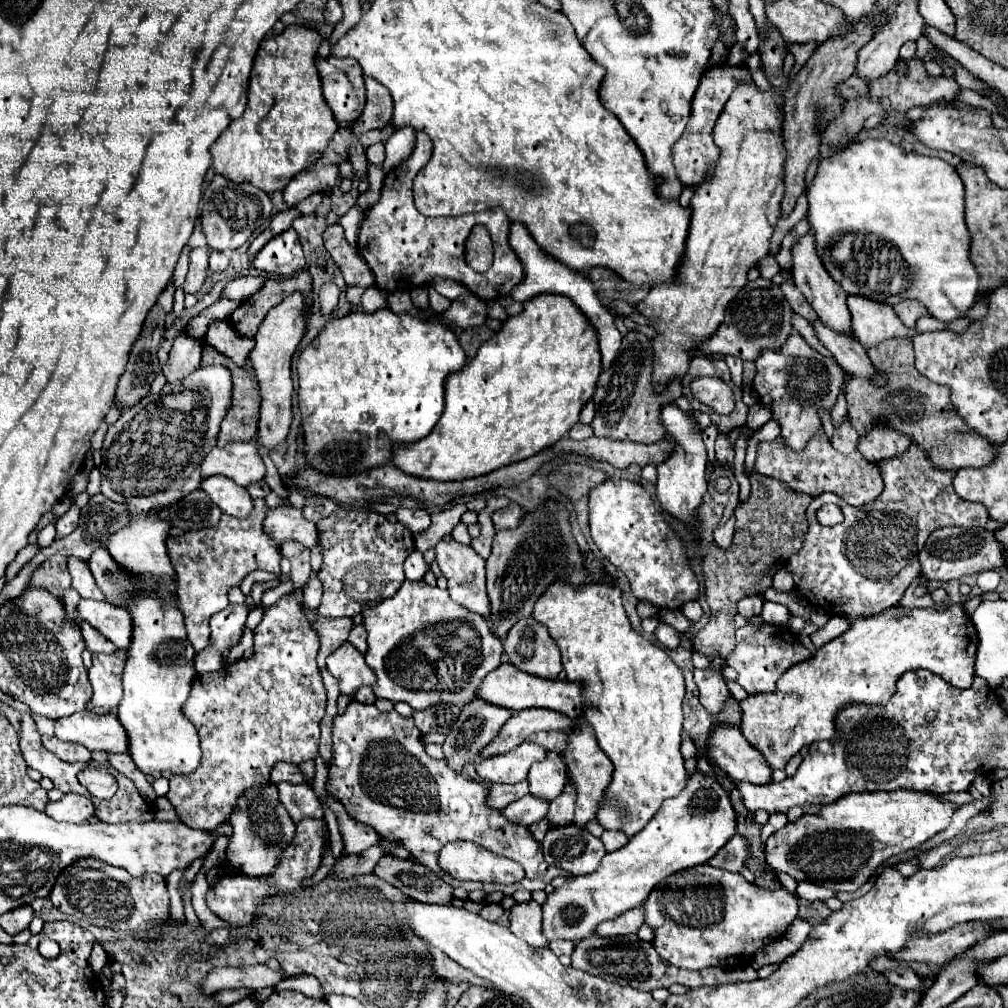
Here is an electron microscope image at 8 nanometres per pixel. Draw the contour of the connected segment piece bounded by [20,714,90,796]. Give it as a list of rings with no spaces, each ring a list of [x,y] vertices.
[[[22,714],[20,748],[22,748],[22,756],[28,762],[28,766],[38,770],[42,776],[50,778],[54,782],[54,788],[58,788],[64,794],[76,792],[82,796],[90,796],[90,792],[84,786],[80,786],[76,778],[76,774],[84,768],[84,764],[80,762],[68,764],[60,760],[58,756],[54,756],[52,752],[48,752],[40,742],[40,732],[36,730],[36,724],[30,714]]]

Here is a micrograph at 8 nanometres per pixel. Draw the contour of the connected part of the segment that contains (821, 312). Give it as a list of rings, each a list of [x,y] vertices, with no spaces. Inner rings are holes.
[[[812,234],[804,236],[804,238],[794,246],[792,256],[794,256],[792,280],[794,280],[796,288],[806,296],[806,300],[810,302],[810,306],[816,310],[818,318],[822,320],[822,324],[826,324],[826,326],[832,328],[834,332],[840,332],[840,334],[852,338],[852,336],[854,336],[852,318],[850,318],[850,310],[848,310],[848,306],[846,306],[848,294],[842,292],[840,284],[830,278],[830,274],[826,272],[826,268],[824,268],[822,262],[818,260],[818,254],[814,252],[814,236],[812,236]]]

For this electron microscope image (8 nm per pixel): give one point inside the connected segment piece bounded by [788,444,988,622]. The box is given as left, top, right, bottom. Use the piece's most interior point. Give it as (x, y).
(874, 551)

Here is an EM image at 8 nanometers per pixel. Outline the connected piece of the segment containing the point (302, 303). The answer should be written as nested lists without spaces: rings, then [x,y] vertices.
[[[294,292],[292,296],[286,296],[280,304],[270,308],[266,314],[266,320],[260,324],[256,332],[256,346],[250,354],[252,368],[256,372],[258,384],[260,384],[260,396],[262,396],[262,406],[260,406],[260,424],[258,424],[258,436],[256,444],[274,448],[284,438],[288,436],[290,424],[292,424],[292,372],[290,372],[290,360],[300,344],[304,332],[306,332],[306,300],[302,292]]]

